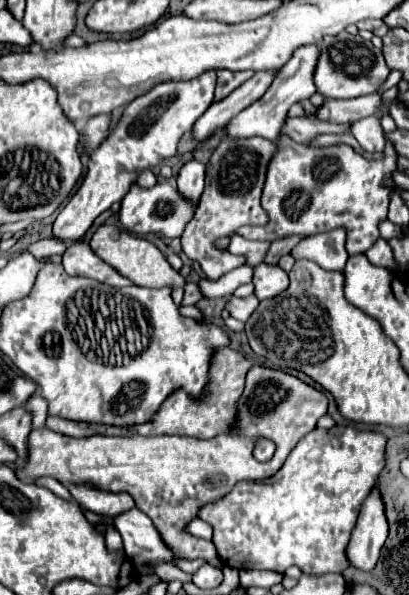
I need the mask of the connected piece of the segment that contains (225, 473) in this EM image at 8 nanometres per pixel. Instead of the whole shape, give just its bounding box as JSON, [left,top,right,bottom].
[17,365,327,567]

